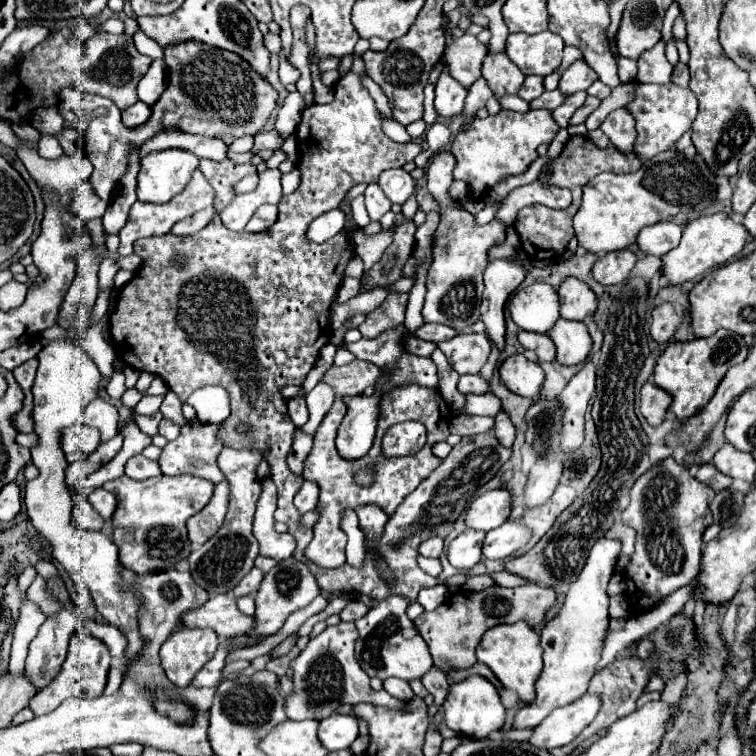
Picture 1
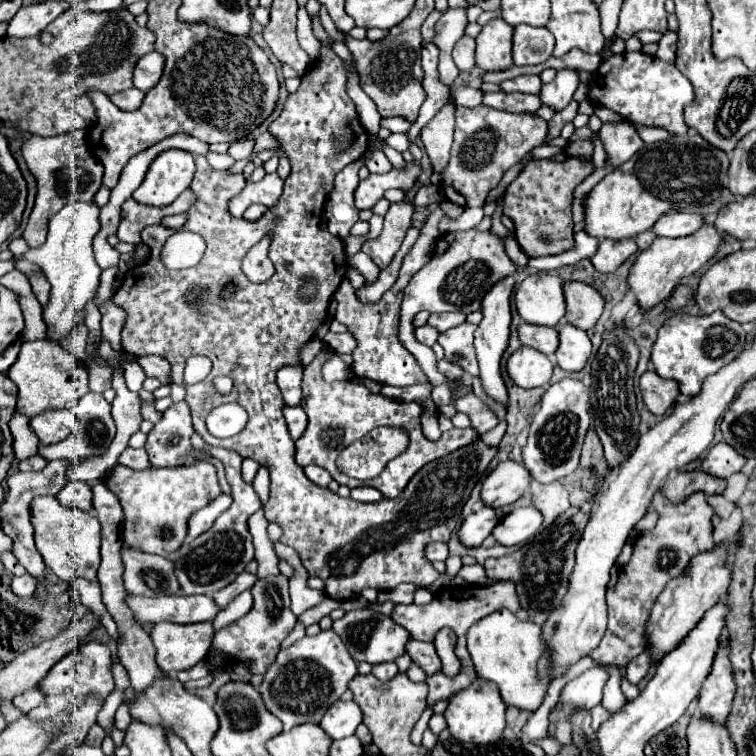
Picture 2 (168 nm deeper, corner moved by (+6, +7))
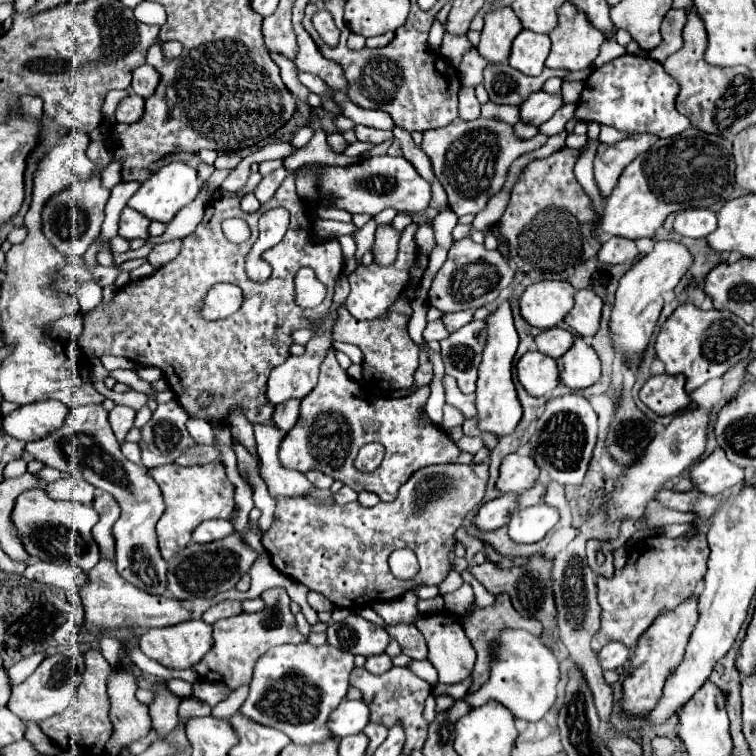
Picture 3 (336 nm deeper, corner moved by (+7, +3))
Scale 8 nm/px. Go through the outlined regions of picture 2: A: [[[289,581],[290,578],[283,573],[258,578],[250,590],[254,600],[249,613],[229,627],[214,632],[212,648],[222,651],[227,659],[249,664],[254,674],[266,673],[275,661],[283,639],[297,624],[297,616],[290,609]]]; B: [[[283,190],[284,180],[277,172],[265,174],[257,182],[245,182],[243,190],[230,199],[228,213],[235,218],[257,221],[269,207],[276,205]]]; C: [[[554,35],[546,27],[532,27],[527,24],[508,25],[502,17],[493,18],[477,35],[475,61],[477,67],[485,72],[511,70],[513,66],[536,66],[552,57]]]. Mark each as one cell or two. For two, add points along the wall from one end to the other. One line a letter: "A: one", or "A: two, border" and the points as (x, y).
A: one
B: two, border (268, 207), (260, 203), (254, 203), (242, 214), (242, 217)
C: two, border (514, 28), (511, 38), (511, 57), (514, 65)

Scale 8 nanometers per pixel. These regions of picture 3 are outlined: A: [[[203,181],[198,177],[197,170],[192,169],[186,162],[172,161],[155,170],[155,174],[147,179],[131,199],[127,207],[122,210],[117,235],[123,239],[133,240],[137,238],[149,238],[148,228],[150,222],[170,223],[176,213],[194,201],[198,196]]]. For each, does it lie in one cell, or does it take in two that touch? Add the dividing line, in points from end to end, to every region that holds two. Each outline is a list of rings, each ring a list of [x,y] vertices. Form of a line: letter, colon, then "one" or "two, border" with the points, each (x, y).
A: two, border (127, 206), (134, 208), (150, 221)

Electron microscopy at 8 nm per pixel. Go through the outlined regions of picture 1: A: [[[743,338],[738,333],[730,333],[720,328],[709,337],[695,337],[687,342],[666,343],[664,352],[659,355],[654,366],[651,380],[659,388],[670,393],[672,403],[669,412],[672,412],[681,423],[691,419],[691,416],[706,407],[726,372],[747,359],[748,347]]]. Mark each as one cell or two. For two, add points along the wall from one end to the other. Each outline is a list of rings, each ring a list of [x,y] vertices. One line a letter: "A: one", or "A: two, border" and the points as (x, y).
A: one

